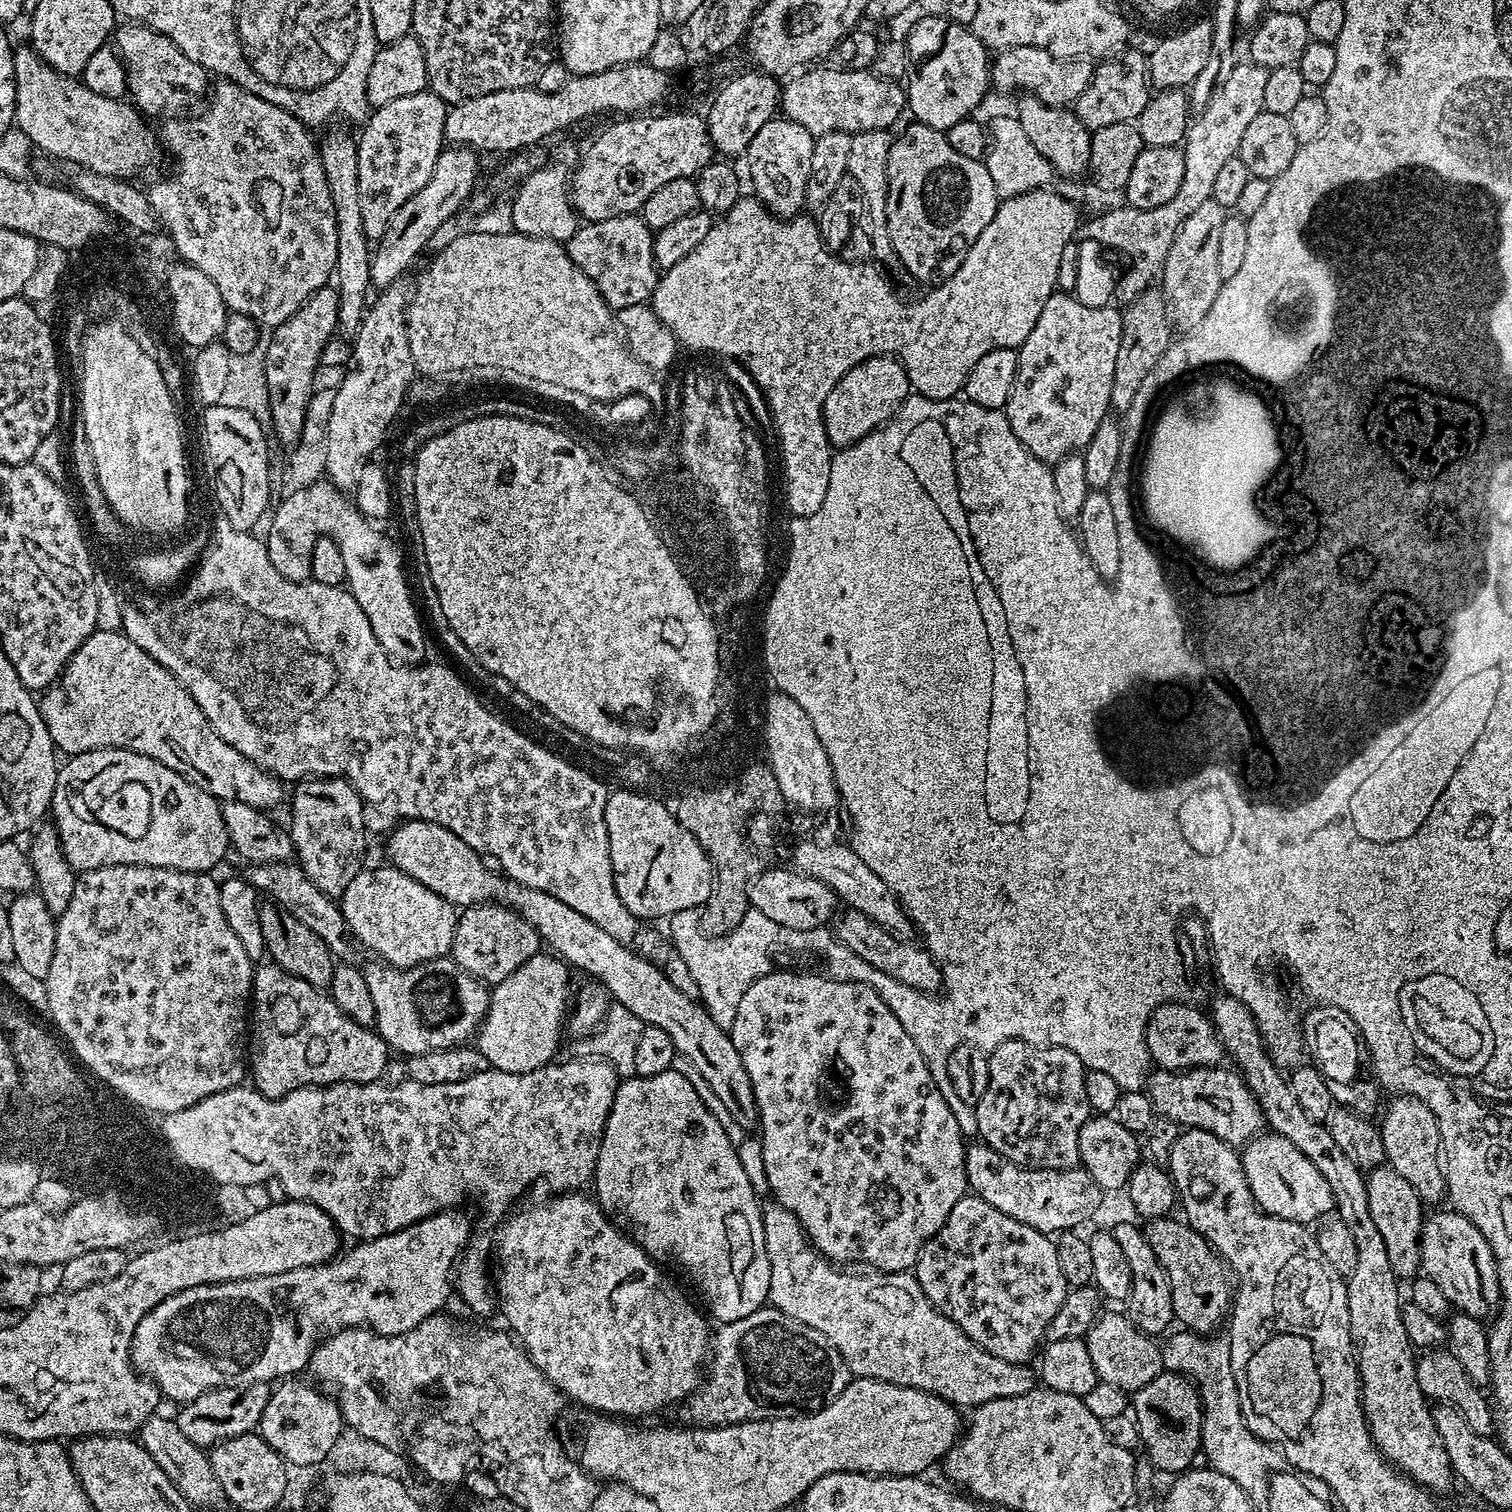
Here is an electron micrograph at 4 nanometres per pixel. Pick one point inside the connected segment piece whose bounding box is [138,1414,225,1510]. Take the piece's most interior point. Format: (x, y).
(190, 1468)

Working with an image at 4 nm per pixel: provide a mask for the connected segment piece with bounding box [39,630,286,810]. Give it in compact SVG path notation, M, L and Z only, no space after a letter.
M123 631L92 632L72 655L59 681L43 696L40 713L53 745L61 753L77 756L99 748L127 748L170 766L221 802L246 802L246 806L265 810L273 810L283 800L285 803L285 785L280 777L238 754L210 726L191 694L146 650L134 646Z

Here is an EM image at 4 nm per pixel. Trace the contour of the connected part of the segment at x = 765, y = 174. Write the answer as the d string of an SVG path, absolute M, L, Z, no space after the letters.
M773 118L754 134L754 142L750 142L746 153L748 160L748 176L752 179L751 191L760 203L765 204L768 211L781 218L791 218L801 215L806 201L806 182L810 178L810 158L814 158L814 137L806 126L798 126L798 122L785 120L783 118Z

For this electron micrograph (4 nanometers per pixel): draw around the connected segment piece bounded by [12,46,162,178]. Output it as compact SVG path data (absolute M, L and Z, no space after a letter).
M30 46L17 47L13 51L14 74L16 75L16 118L15 127L30 138L33 149L49 152L60 160L69 160L80 170L118 176L121 178L136 178L143 168L148 168L156 160L156 155L162 152L162 144L152 133L152 128L139 108L127 99L106 98L102 94L94 94L75 76L67 76L54 66L50 66Z

